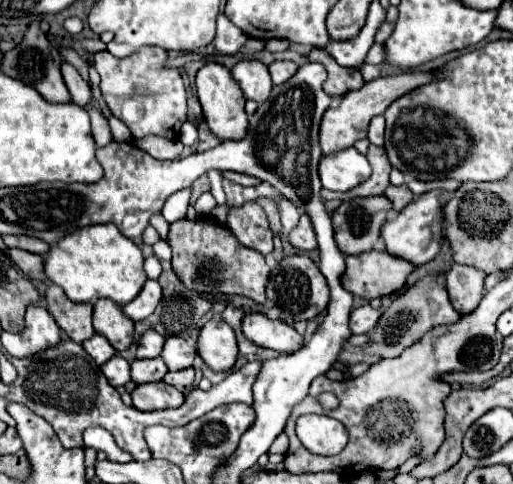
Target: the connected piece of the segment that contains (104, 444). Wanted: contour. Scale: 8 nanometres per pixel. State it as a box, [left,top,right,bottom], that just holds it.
[84,427,132,463]

